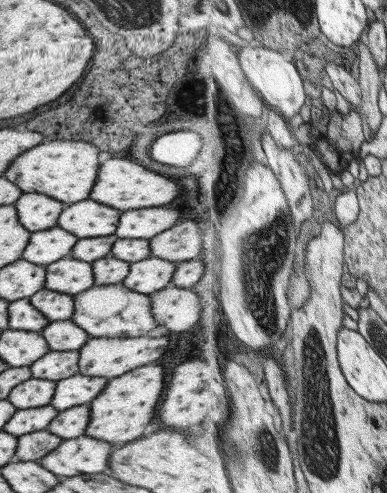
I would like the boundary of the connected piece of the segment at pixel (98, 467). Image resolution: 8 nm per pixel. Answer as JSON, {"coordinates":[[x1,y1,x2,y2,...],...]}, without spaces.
{"coordinates":[[90,437,62,441,52,453,40,459,40,465,54,475,74,477,82,473,102,473,106,469,110,445]]}

